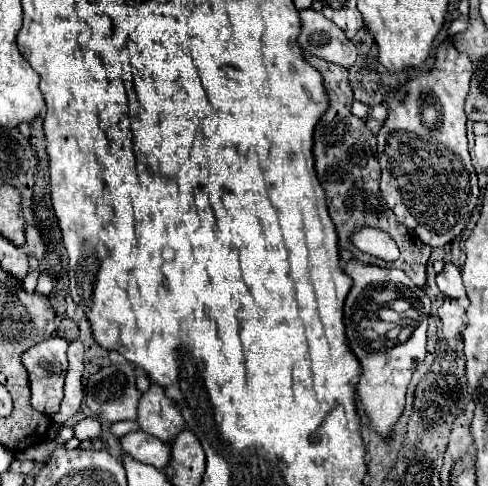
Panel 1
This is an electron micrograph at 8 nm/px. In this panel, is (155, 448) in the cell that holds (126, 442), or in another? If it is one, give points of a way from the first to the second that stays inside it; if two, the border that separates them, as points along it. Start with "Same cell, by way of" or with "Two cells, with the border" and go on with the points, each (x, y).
Same cell, by way of (138, 454)

